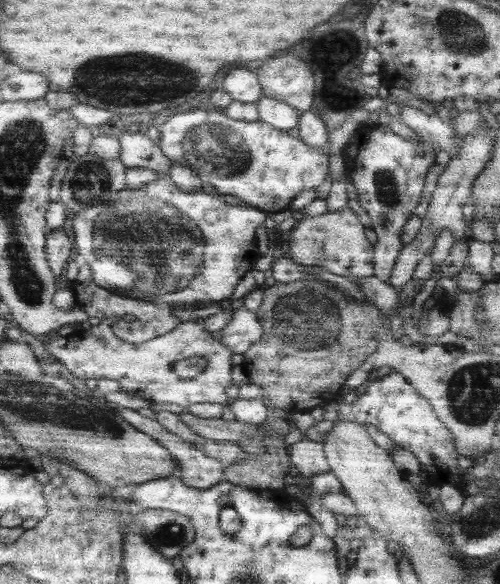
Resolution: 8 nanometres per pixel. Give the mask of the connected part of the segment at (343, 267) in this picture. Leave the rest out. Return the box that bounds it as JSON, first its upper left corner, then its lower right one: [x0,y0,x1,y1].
[286,205,374,281]

